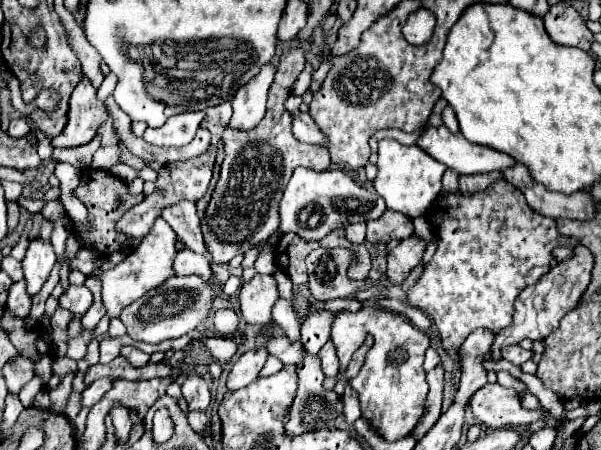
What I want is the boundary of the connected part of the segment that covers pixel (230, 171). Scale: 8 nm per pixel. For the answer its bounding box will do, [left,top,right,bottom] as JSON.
[200,46,330,264]

